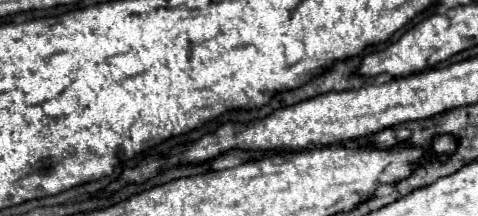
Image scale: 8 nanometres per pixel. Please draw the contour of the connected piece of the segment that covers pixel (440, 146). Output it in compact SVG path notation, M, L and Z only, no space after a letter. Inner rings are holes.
M438 136L438 138L432 142L432 150L434 150L440 158L444 158L444 156L450 154L450 152L454 152L454 148L456 148L456 140L452 140L452 136Z

